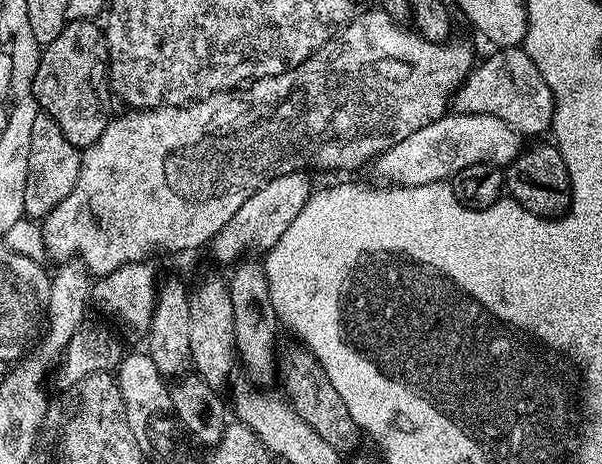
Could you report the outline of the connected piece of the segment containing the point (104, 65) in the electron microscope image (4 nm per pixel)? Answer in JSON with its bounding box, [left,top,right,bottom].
[33,20,111,148]

